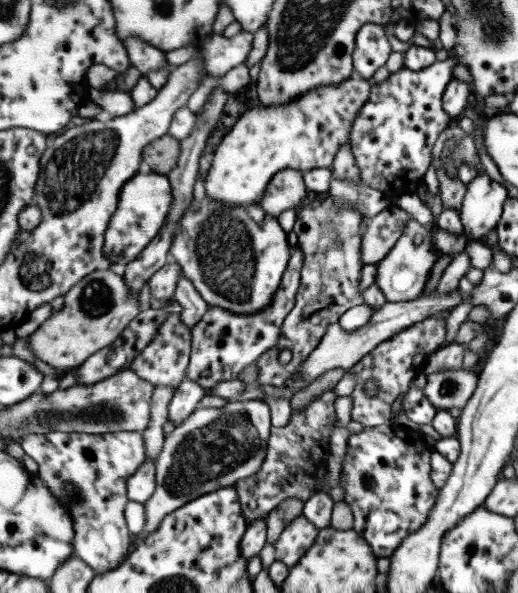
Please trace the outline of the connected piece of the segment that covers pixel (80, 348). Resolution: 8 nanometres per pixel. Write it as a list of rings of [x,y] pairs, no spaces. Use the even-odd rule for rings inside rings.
[[[98,270],[86,276],[64,296],[64,305],[29,337],[36,357],[59,372],[79,369],[86,360],[113,345],[130,323],[140,315],[138,293],[133,293],[127,278],[112,271]]]

